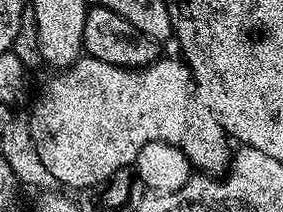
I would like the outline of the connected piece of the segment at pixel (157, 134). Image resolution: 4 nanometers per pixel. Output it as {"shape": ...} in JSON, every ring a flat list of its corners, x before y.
{"shape":[[80,57,72,67,48,81,47,88,31,107,29,122,37,157,41,157,41,165,45,165,56,184,64,183,74,189,97,185,113,173,130,168,137,153,141,153,141,149,153,141,165,141,181,149,192,168,200,172,212,177,226,172,233,155,232,148,227,148,229,136,217,117,213,117,211,110,200,101,199,93,195,90,195,79,186,62,176,59,160,57,147,67,134,68]]}

